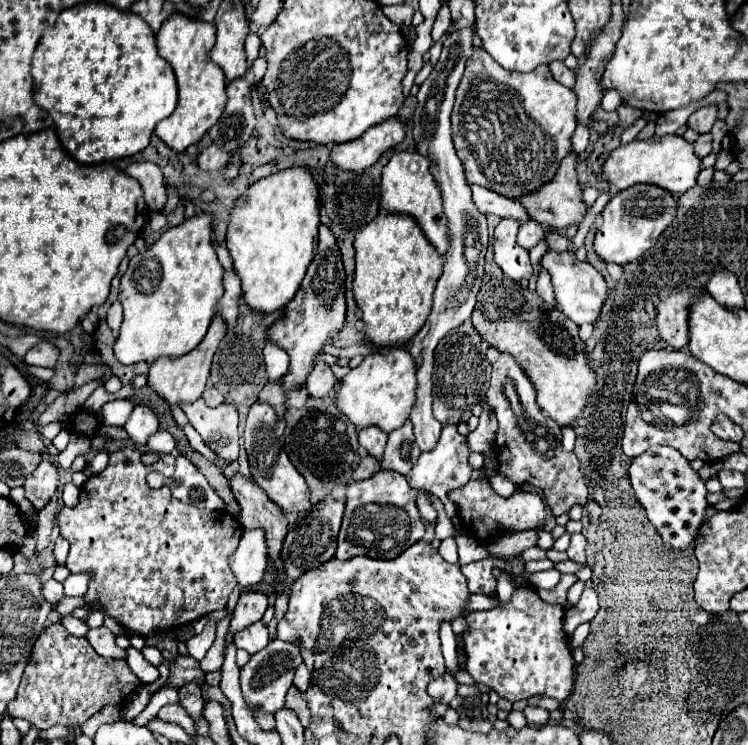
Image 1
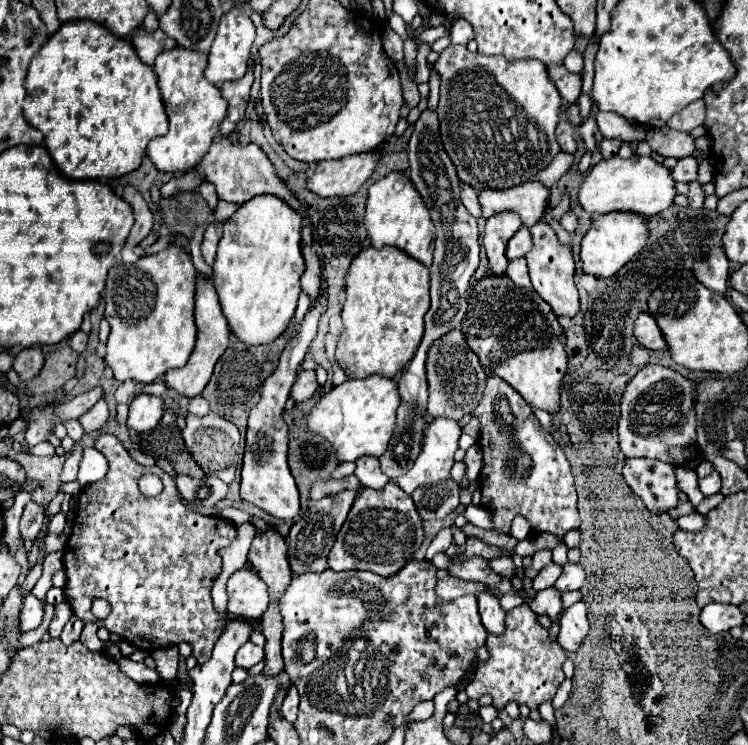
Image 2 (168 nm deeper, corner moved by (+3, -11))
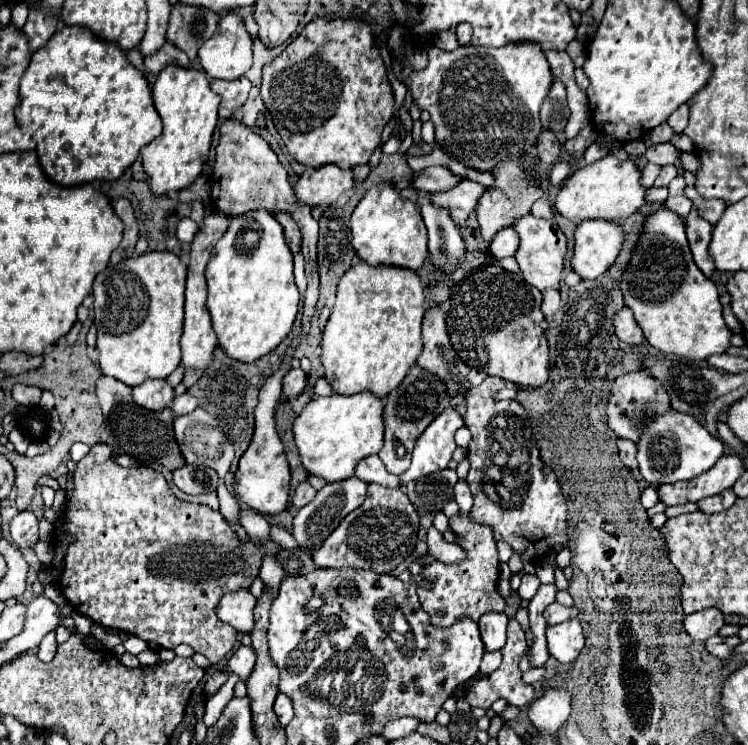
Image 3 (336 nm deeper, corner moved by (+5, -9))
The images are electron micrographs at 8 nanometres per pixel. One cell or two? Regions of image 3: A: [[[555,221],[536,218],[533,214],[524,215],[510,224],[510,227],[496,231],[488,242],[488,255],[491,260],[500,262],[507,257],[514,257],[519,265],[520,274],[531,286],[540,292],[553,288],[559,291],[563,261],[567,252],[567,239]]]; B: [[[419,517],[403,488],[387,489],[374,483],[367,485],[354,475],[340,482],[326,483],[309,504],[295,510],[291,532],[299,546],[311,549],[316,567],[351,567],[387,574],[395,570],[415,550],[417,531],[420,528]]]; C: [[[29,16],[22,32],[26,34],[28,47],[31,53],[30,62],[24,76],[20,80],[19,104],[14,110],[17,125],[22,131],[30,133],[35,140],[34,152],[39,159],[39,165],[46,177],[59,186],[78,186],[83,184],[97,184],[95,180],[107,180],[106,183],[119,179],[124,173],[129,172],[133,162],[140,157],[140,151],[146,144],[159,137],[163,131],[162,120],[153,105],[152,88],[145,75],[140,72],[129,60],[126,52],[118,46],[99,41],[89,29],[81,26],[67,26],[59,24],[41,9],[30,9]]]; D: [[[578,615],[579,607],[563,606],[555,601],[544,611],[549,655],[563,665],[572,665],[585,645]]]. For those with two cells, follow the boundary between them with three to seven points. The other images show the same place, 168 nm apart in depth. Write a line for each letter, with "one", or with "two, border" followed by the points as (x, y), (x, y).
A: two, border (509, 227), (518, 238), (518, 245), (515, 248), (514, 256)
B: two, border (368, 485), (364, 500), (312, 552)
C: two, border (59, 24), (50, 38), (31, 53)
D: two, border (577, 619), (572, 617), (553, 625), (548, 625)

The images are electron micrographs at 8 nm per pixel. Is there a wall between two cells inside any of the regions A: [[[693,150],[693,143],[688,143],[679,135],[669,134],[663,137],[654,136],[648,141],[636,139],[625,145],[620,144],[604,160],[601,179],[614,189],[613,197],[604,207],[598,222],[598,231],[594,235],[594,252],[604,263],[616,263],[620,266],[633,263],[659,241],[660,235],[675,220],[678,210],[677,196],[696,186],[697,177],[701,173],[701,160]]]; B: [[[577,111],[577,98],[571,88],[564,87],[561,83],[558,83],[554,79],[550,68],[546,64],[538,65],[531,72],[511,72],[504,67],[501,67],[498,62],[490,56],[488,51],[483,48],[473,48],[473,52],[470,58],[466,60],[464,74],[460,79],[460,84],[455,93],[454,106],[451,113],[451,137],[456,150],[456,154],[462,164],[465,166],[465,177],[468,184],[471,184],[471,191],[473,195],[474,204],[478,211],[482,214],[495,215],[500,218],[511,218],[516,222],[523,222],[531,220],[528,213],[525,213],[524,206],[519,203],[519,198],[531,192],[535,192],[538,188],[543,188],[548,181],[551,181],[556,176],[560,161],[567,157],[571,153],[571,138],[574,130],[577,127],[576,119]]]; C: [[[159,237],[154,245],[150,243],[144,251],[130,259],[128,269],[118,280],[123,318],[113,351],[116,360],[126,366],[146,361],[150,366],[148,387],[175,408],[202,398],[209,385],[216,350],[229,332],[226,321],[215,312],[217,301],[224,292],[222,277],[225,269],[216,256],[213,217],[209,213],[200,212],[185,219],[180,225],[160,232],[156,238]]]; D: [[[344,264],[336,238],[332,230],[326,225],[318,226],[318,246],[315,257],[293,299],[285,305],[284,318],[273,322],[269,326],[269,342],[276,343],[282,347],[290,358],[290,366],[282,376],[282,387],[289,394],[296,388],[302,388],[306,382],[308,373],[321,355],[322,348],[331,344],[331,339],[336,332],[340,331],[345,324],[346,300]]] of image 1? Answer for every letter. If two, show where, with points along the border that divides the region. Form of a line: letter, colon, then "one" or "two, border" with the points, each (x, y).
A: two, border (614, 191), (619, 191), (638, 183), (647, 183), (663, 188), (676, 196)
B: two, border (471, 184), (481, 184), (500, 195), (507, 196), (510, 199), (517, 199)
C: two, border (214, 311), (205, 334), (194, 348), (181, 356), (160, 356), (149, 364)
D: one

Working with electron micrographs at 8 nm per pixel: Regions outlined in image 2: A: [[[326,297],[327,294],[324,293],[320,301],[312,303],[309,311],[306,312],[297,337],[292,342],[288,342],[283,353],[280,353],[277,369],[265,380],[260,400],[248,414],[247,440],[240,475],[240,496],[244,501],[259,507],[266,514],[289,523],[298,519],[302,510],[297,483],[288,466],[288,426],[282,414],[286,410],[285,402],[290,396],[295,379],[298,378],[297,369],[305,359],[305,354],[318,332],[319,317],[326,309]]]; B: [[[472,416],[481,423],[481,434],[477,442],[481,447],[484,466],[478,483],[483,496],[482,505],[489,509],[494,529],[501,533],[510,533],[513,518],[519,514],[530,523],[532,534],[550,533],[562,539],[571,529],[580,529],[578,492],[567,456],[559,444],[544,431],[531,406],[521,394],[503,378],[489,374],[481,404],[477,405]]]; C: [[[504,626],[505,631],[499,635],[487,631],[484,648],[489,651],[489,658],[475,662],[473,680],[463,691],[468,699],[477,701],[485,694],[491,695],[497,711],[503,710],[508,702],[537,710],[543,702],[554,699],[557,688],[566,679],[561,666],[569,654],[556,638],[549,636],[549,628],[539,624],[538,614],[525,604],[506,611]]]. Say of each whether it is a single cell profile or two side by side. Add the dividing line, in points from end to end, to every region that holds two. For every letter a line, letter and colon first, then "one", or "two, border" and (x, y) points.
A: one
B: one
C: one

